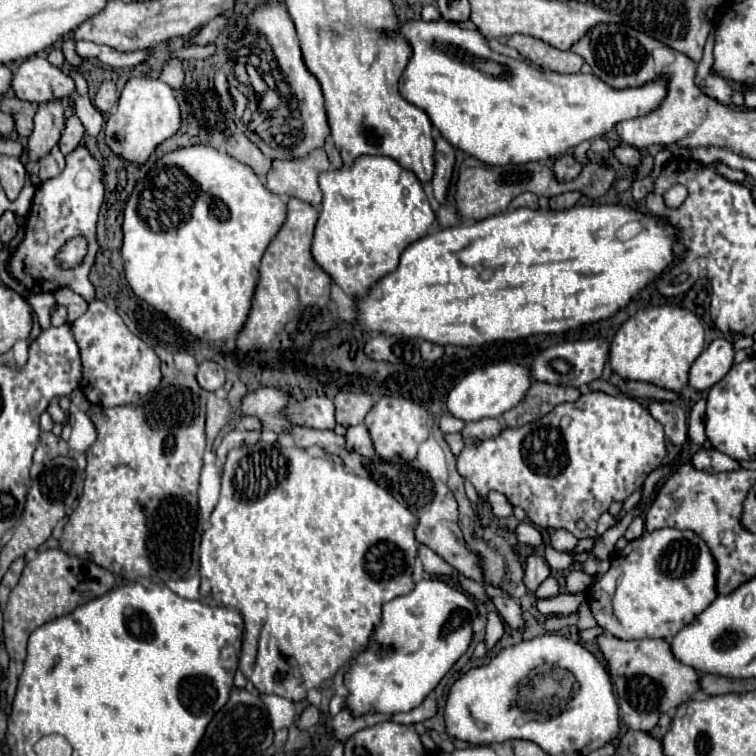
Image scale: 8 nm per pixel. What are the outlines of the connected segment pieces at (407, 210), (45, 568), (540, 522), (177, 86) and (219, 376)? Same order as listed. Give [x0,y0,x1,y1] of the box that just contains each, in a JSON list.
[[311,156,435,300],[3,550,115,660],[457,392,665,538],[161,60,183,90],[197,360,225,392]]

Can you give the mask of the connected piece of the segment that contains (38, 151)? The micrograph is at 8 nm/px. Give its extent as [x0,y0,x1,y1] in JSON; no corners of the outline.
[27,100,65,162]

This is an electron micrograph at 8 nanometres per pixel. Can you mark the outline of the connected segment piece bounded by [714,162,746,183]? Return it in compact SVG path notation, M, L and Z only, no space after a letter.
M717 162L714 166L721 175L733 182L743 183L746 178L744 172L733 170L720 162Z

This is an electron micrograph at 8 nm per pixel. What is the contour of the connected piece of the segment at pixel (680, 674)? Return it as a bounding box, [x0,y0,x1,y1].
[597,634,701,730]

